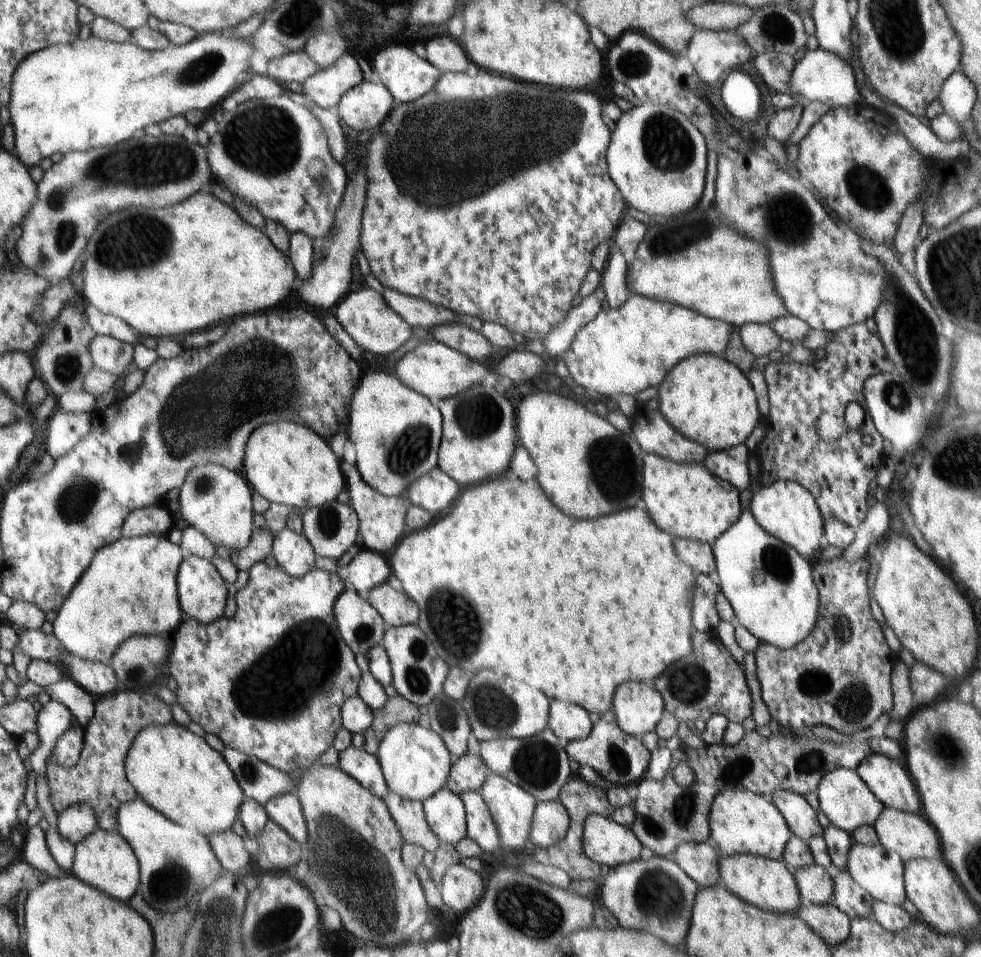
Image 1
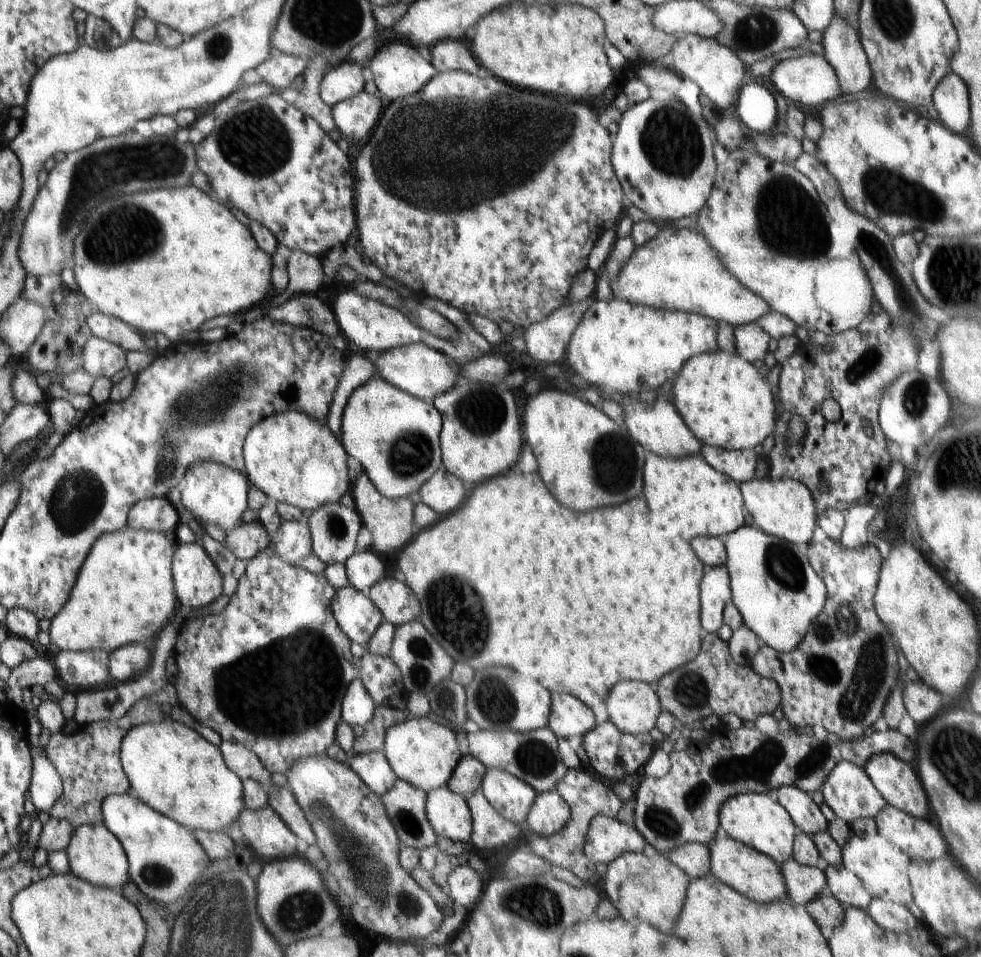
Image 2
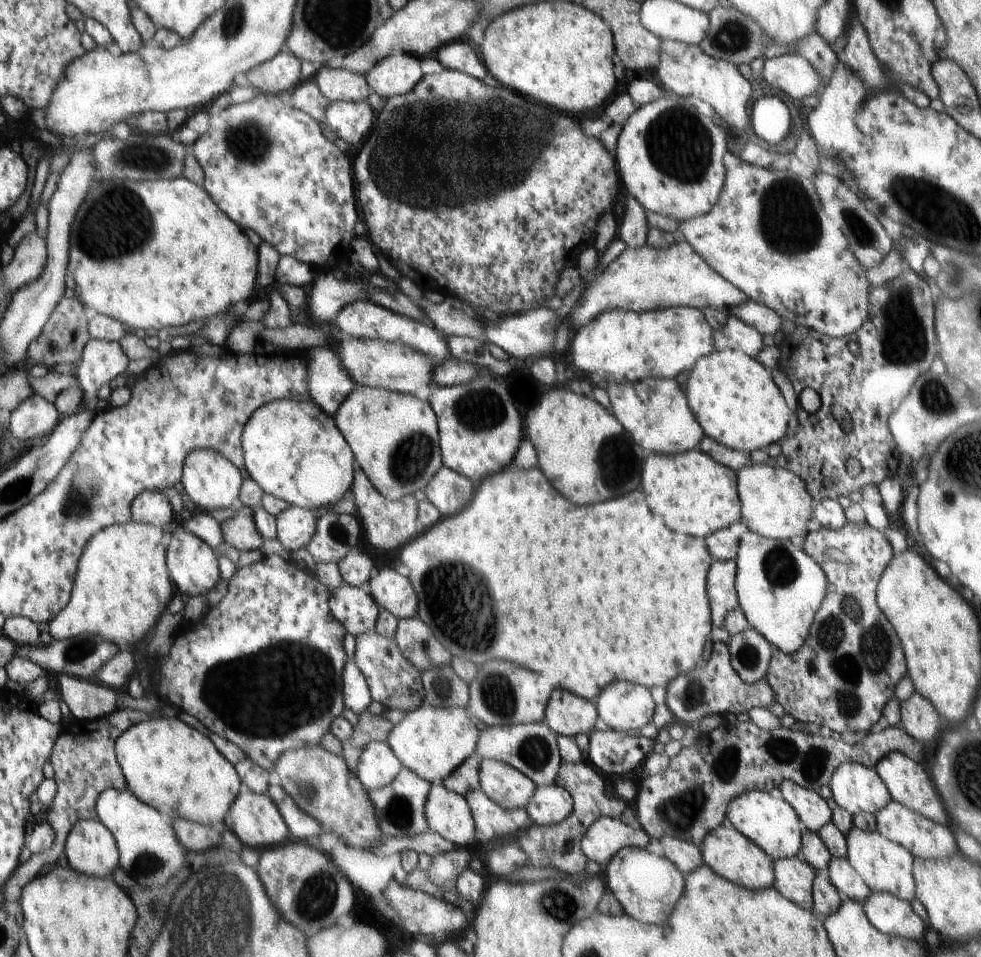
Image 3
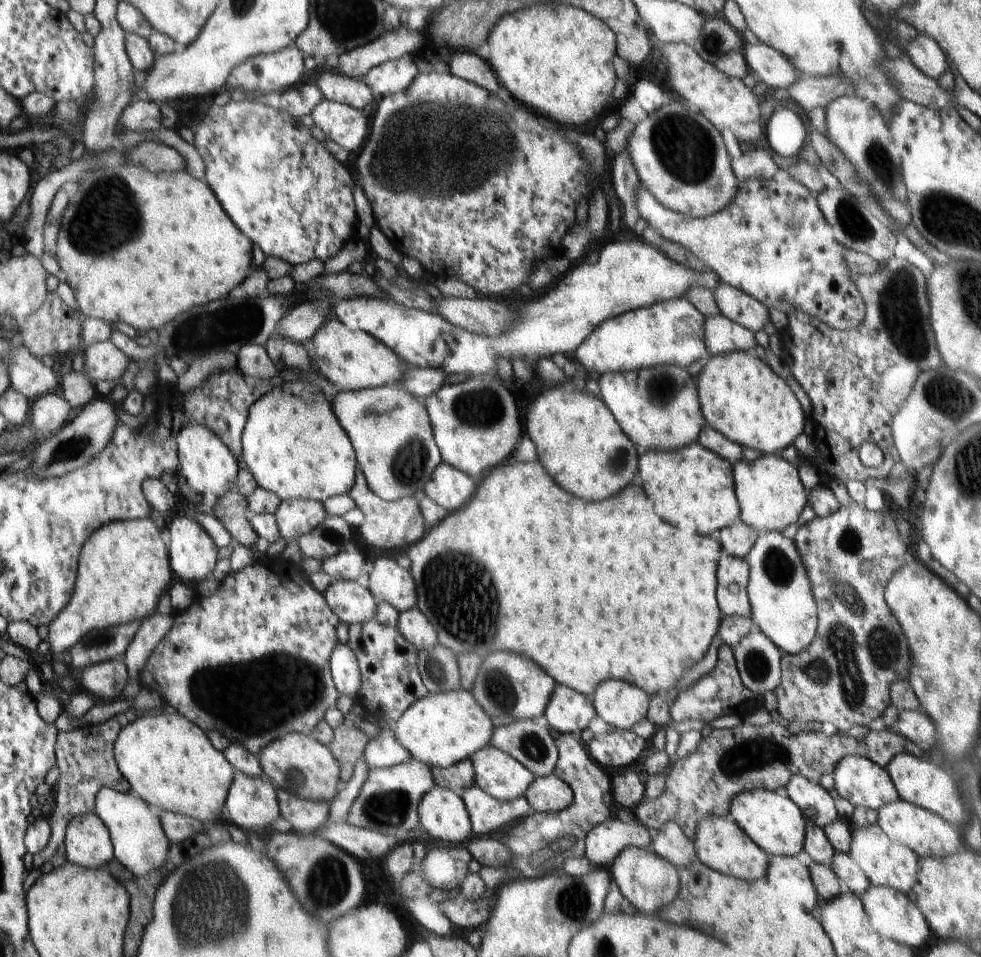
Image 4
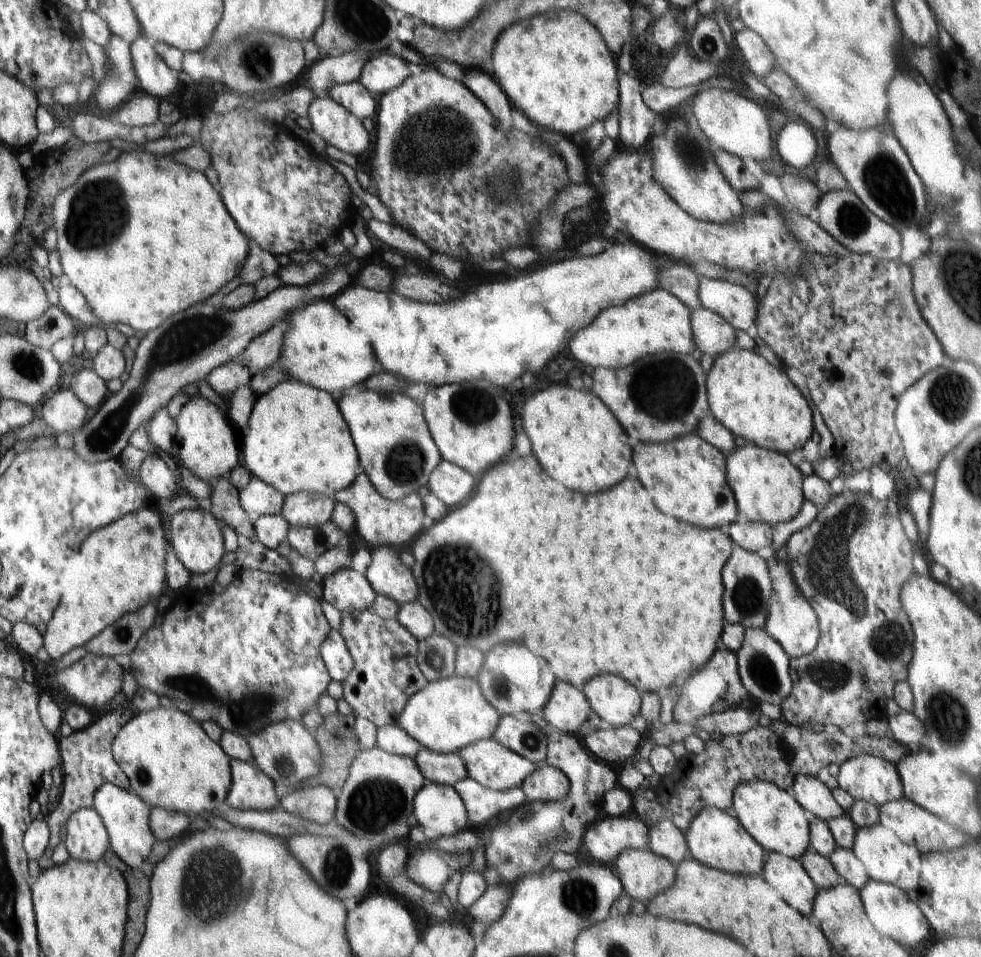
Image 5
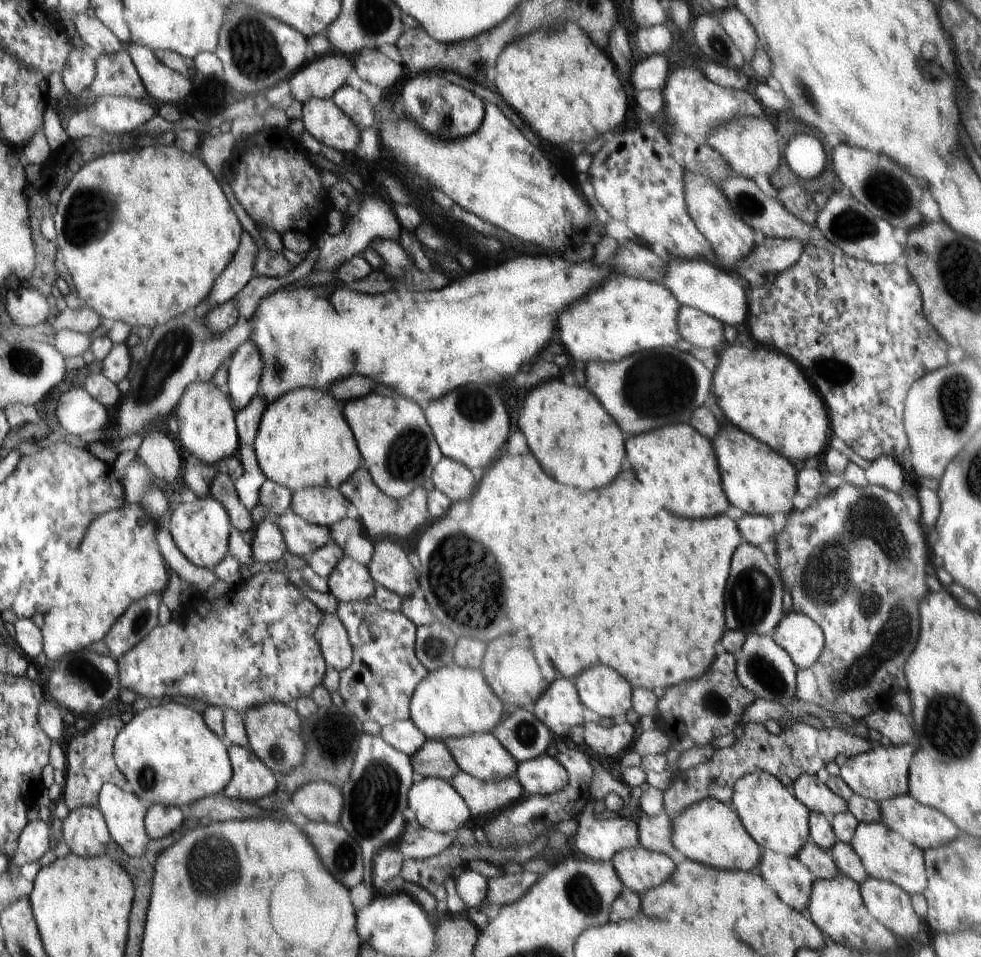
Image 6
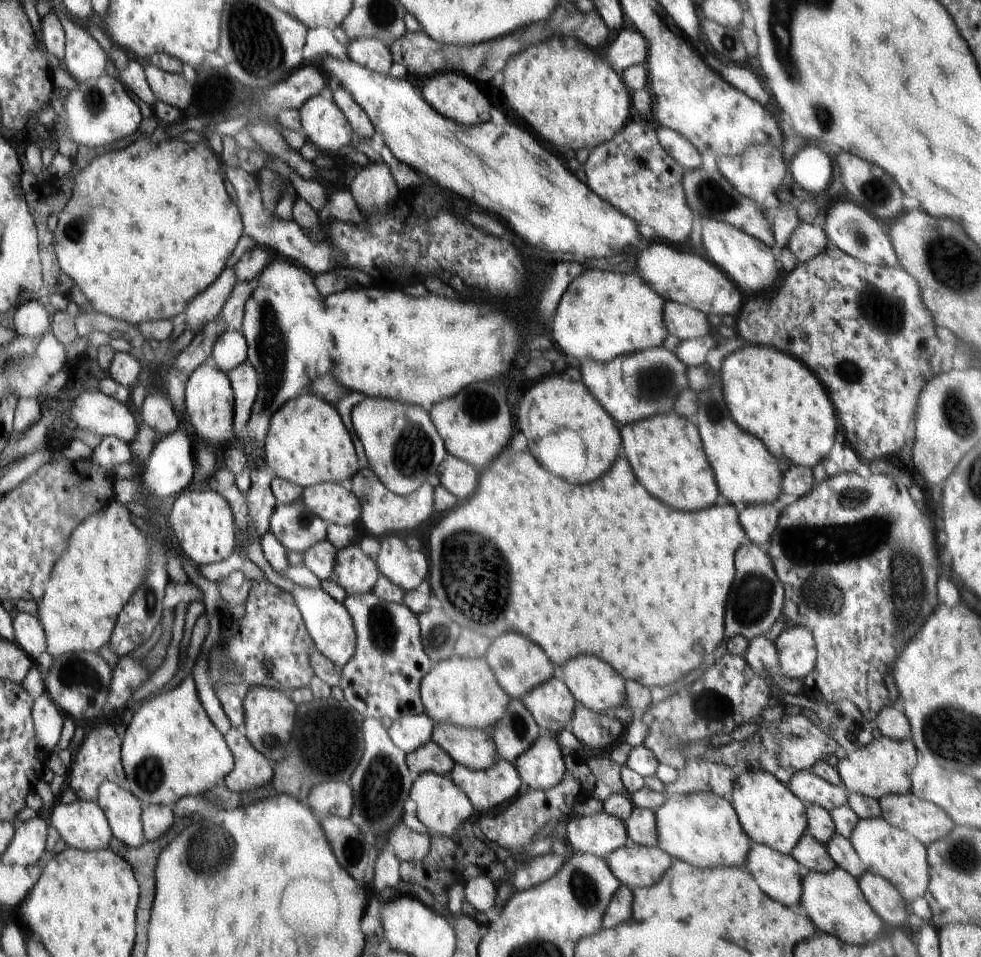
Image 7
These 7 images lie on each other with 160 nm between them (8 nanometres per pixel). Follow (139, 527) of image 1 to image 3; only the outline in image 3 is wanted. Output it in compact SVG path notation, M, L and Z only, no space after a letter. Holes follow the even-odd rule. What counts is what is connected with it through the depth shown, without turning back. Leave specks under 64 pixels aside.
M142 492L133 503L133 522L166 526L172 521L173 510L162 492Z

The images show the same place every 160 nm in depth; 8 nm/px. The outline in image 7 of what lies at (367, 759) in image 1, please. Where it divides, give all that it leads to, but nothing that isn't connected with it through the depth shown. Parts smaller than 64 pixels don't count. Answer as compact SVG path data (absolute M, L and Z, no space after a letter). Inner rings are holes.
M424 713L406 715L402 719L389 722L389 736L408 755L432 740L433 725L433 720Z

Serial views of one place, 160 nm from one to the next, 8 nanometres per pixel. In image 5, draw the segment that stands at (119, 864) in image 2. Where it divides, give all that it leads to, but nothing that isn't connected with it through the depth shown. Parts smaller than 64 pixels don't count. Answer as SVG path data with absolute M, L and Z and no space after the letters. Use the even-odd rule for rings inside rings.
M94 806L73 812L65 844L69 856L78 861L96 862L104 859L105 852L110 849L109 833Z

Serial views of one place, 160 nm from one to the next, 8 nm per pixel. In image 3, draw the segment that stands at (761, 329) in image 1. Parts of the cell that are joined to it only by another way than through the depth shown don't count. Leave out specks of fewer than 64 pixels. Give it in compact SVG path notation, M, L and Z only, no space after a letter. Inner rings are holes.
M732 315L722 324L722 328L712 332L712 342L715 350L742 350L752 359L756 359L765 347L762 335Z

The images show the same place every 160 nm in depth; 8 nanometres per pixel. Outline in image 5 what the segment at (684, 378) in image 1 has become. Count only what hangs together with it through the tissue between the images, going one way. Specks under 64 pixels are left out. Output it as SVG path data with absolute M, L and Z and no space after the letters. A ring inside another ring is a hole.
M734 346L718 355L706 379L712 416L748 443L794 457L814 431L812 411L785 370L771 365L753 350Z

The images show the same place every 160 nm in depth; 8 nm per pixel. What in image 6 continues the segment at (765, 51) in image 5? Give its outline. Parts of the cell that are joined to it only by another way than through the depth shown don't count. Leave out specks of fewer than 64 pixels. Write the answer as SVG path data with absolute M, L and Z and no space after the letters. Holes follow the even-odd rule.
M733 4L716 14L746 62L752 61L755 50L760 46L759 38L750 21Z

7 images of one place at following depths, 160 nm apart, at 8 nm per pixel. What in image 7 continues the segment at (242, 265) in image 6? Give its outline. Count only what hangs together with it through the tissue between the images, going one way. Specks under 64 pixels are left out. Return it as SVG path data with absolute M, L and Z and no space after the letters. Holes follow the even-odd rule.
M226 267L220 278L186 307L181 319L186 323L186 328L192 328L196 334L207 322L218 318L219 312L230 298L231 290L237 282L233 267Z

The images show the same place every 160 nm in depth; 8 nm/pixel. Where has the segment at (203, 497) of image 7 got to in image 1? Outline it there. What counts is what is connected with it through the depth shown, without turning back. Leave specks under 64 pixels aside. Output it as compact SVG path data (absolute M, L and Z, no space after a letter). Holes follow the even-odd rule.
M188 553L178 572L178 593L189 618L210 624L221 619L226 608L224 578L204 558Z

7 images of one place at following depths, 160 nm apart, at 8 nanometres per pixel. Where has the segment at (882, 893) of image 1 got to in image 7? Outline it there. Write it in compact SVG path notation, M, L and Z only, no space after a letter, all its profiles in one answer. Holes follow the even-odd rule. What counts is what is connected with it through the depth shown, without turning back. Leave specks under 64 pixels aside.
M881 816L859 819L849 841L858 853L867 872L889 880L900 891L908 904L926 894L930 870L927 850L919 840L910 836L906 831L894 828Z

